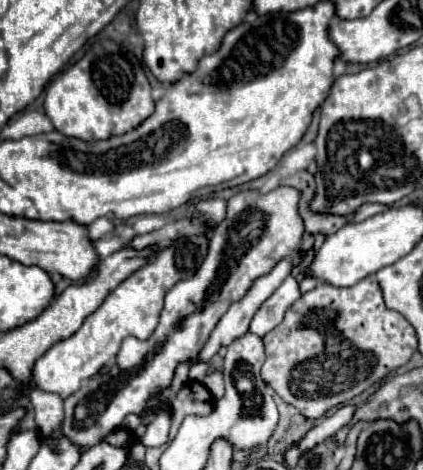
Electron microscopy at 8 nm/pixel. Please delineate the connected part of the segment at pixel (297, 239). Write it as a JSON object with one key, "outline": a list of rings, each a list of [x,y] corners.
{"outline":[[[277,187],[267,195],[253,195],[251,191],[243,191],[229,199],[227,217],[215,227],[209,239],[209,251],[203,265],[197,269],[195,277],[185,279],[183,283],[177,283],[169,289],[169,293],[165,295],[165,307],[159,317],[159,325],[153,331],[153,335],[145,341],[127,337],[117,353],[115,363],[107,369],[107,373],[101,373],[95,379],[87,379],[77,393],[65,399],[63,435],[71,443],[75,443],[81,451],[91,449],[105,435],[121,427],[125,415],[139,413],[149,397],[157,395],[161,389],[165,389],[171,383],[175,367],[187,359],[193,359],[199,353],[199,349],[211,335],[213,327],[217,325],[219,317],[231,307],[233,299],[243,297],[243,293],[251,289],[251,281],[255,281],[255,277],[261,277],[263,273],[269,273],[271,265],[275,265],[279,257],[291,257],[295,253],[303,237],[303,221],[297,213],[297,201],[299,201],[299,191],[293,187]]]}

